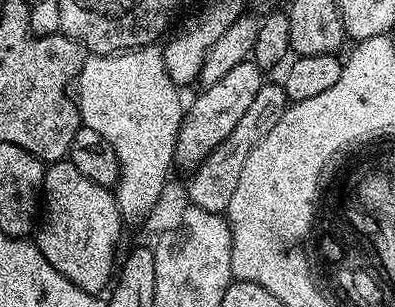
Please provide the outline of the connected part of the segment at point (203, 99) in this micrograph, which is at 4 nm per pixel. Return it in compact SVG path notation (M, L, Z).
M245 61L234 65L226 77L215 82L210 87L203 88L200 95L193 101L191 107L185 110L184 118L181 119L178 137L176 139L175 166L195 169L209 153L222 143L234 131L250 107L258 89L264 86L265 72L251 61Z

